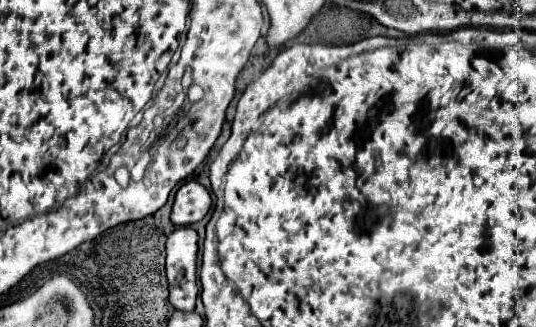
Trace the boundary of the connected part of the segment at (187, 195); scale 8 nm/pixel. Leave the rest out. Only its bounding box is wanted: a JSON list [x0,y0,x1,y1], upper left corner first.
[170,180,210,226]

